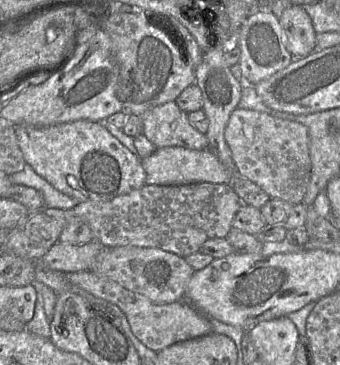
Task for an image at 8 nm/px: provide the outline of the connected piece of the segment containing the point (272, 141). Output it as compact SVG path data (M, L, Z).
M236 108L229 117L224 137L239 176L254 182L270 198L293 205L302 203L311 177L309 133L306 126L264 112Z

